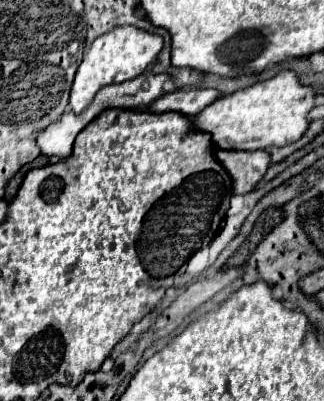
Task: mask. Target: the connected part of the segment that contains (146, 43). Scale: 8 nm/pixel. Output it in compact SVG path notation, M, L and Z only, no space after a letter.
M116 27L104 35L100 35L92 47L88 49L88 53L84 55L76 77L74 77L74 85L70 89L70 111L72 113L82 113L86 109L86 105L92 101L92 97L106 85L112 83L124 83L130 81L138 75L142 75L148 65L156 59L156 55L162 49L162 37L154 35L154 33L146 33L142 29L132 29L132 27Z

